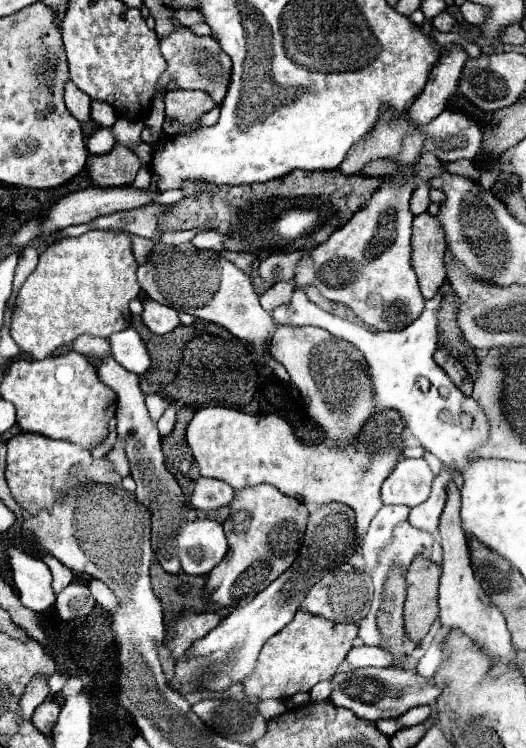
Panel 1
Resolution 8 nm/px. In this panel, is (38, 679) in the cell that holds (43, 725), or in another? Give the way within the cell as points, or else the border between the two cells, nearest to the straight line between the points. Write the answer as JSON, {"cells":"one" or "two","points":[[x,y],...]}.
{"cells":"two","points":[[31,721],[31,718],[33,717],[33,712],[35,712],[35,708],[38,708],[39,704],[42,704],[46,699],[51,697]]}

